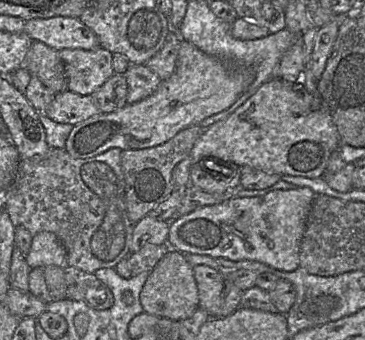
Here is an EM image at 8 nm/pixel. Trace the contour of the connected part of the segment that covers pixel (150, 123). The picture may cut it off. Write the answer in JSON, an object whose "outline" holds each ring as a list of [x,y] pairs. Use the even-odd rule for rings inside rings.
{"outline":[[[181,41],[175,70],[147,98],[127,104],[111,113],[101,113],[73,126],[64,149],[74,158],[95,157],[111,148],[145,149],[161,145],[181,130],[199,125],[204,119],[228,109],[247,91],[254,80],[246,67],[231,68],[221,59],[210,56],[188,41]]]}

